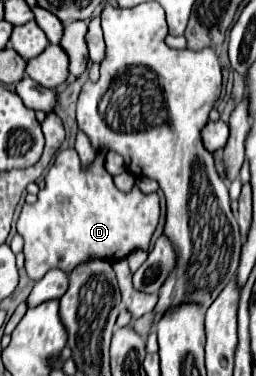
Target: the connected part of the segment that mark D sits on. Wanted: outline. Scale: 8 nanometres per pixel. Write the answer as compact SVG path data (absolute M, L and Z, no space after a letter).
M74 148L60 150L38 200L22 206L16 228L24 238L24 268L30 280L40 280L52 268L72 272L82 262L116 262L134 250L148 250L160 218L158 194L142 194L136 186L130 192L118 190L104 168L106 154L106 148L98 148L98 158L84 168Z

